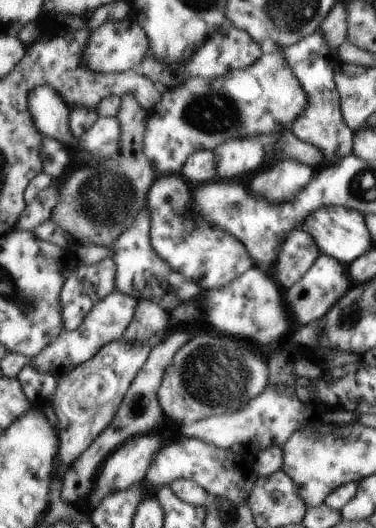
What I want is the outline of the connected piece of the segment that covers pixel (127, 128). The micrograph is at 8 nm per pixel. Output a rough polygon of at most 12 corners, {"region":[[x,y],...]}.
{"region":[[125,94],[120,153],[78,169],[52,221],[111,247],[148,207],[148,112]]}

